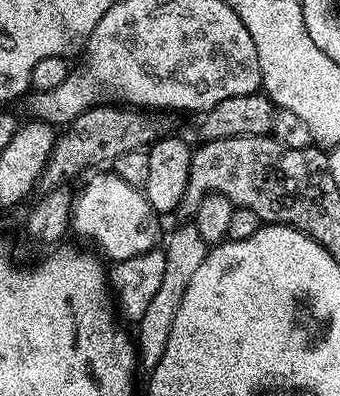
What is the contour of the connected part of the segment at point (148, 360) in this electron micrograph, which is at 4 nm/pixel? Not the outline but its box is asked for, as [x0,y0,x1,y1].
[136,222,208,370]

